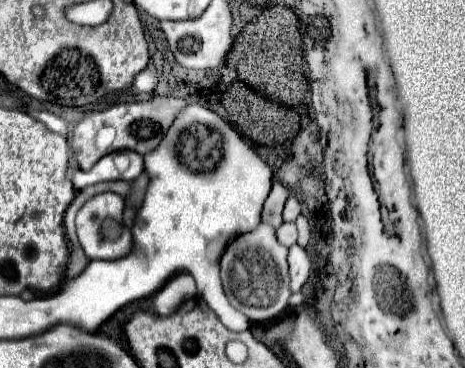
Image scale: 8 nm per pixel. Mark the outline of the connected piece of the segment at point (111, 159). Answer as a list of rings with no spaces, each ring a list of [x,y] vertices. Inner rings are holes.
[[[118,151],[108,153],[102,157],[88,173],[86,179],[90,185],[100,183],[100,181],[116,181],[116,179],[126,179],[130,181],[130,165],[126,165],[126,157],[118,157]]]

